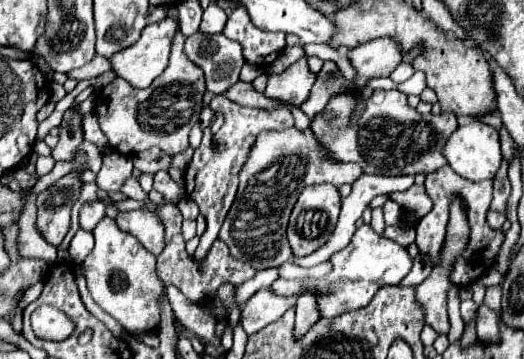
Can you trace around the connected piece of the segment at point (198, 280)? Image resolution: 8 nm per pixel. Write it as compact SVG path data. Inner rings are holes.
M127 179L125 185L121 187L121 193L125 193L125 195L131 197L131 199L143 201L143 203L145 203L145 209L153 211L153 213L161 219L161 223L165 225L165 249L157 255L157 275L161 277L161 281L163 281L165 285L175 285L189 301L193 301L193 303L197 303L197 305L211 303L211 299L213 299L213 295L217 293L217 289L219 289L221 283L231 283L233 286L238 286L255 275L256 270L251 267L251 265L245 265L245 263L233 259L231 253L229 253L229 249L227 249L227 245L225 245L223 241L219 241L219 239L211 245L211 249L209 249L209 253L203 257L203 261L197 263L195 257L185 251L185 239L183 239L183 235L181 235L181 221L183 221L183 217L181 217L181 213L179 213L177 205L171 205L171 203L155 205L155 203L149 199L149 195L141 189L139 181L135 181L135 179Z

